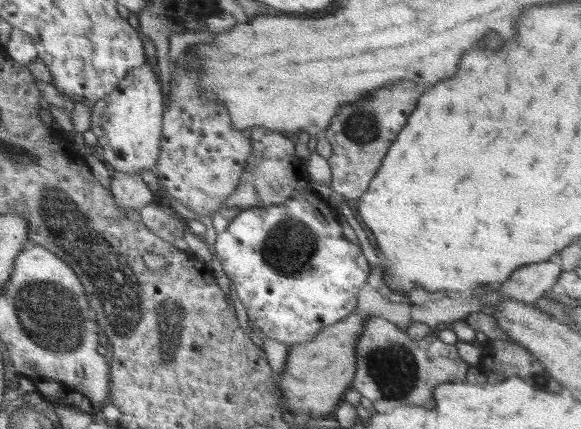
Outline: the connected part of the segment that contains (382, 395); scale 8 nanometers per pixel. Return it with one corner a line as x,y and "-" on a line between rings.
373,315
366,320
358,336
357,374
351,388
369,398
378,413
401,405
423,405
431,409
435,406
434,388
441,383
465,381
470,367
457,354
456,344
451,344
449,360
449,348
437,338
437,334
430,333
423,340
414,341
395,323

